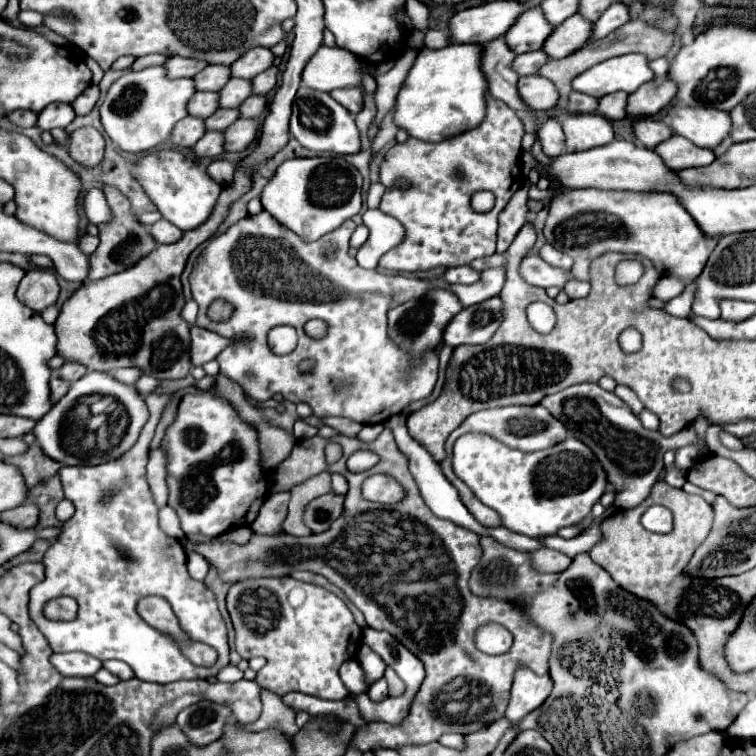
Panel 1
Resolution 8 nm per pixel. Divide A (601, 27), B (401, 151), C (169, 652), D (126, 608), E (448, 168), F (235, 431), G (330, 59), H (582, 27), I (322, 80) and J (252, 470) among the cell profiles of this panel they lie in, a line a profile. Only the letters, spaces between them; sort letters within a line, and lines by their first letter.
A
B E
C D
F J
G I
H

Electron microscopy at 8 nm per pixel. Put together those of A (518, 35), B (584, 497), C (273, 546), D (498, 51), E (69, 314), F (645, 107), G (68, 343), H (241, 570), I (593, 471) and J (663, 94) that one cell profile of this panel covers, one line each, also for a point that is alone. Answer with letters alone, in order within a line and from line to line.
A
B I
C H
D
E G
F J

